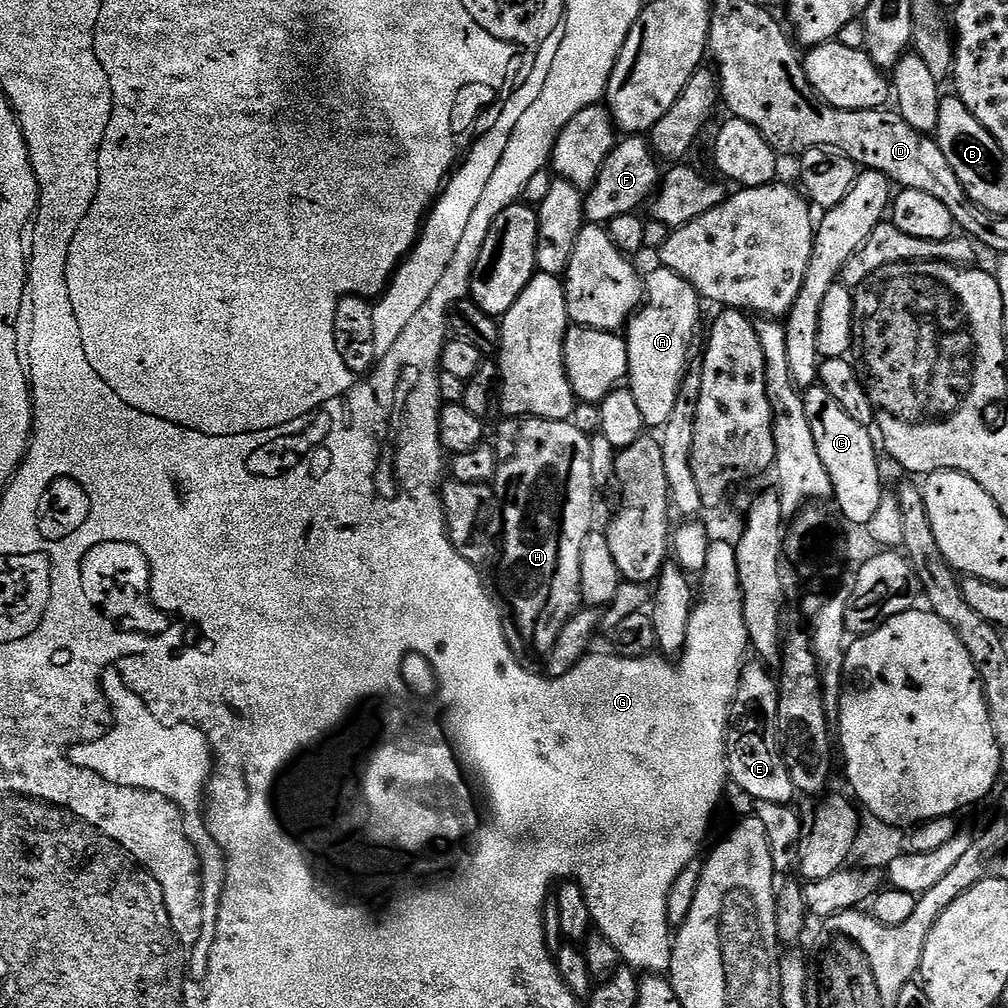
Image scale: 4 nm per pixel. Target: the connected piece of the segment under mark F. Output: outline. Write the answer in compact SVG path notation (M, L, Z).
M628 134L617 143L606 158L592 188L584 198L584 219L590 224L606 226L618 214L630 214L651 201L662 180L662 168L652 151L651 143L643 135Z

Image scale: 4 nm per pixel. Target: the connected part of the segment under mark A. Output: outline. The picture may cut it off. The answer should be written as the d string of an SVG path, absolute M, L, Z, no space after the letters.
M656 266L644 280L644 298L646 303L626 325L626 384L634 394L634 402L638 402L638 410L642 410L645 425L659 429L670 418L674 402L678 402L680 383L690 363L688 351L700 328L702 297L686 278L674 274L674 270Z

